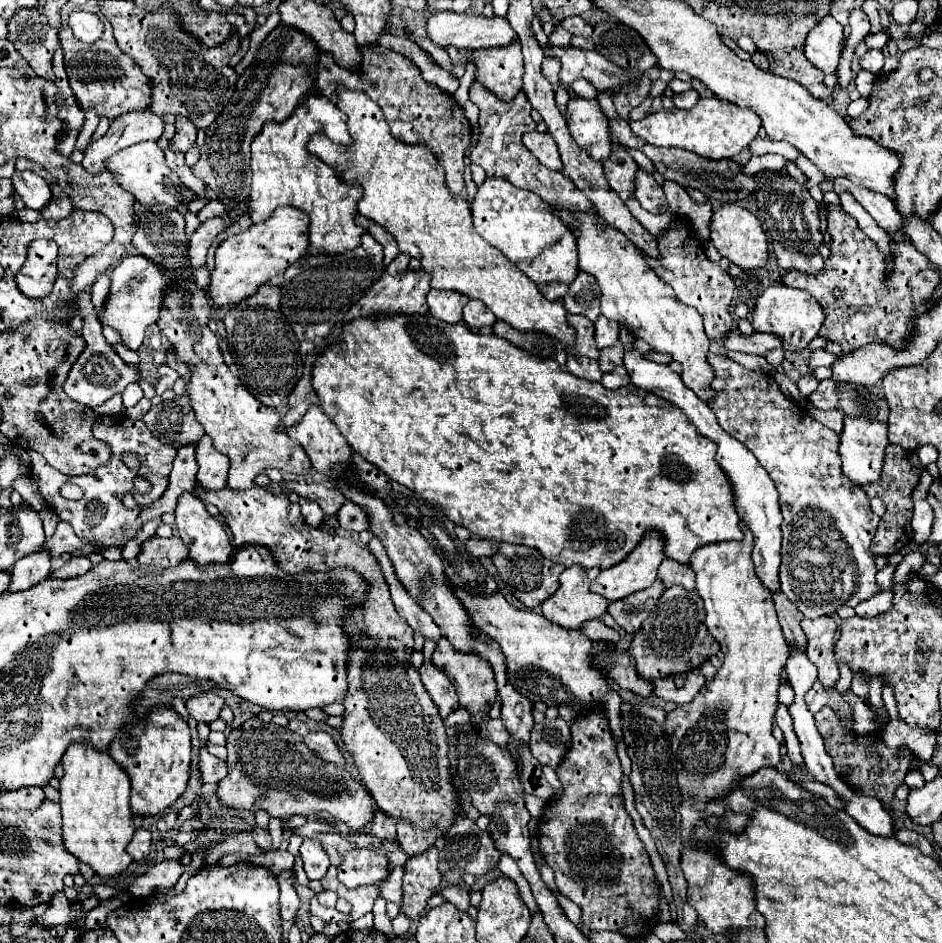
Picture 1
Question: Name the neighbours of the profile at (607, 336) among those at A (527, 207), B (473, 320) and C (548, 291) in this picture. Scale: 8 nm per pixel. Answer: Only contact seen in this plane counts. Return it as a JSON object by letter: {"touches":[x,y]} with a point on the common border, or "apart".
{"A":"apart","B":"apart","C":"apart"}

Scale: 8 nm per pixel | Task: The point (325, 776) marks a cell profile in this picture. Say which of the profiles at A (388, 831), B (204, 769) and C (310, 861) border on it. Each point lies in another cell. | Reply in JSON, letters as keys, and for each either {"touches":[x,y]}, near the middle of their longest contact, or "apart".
{"A":{"touches":[373,819]},"B":{"touches":[226,772]},"C":"apart"}

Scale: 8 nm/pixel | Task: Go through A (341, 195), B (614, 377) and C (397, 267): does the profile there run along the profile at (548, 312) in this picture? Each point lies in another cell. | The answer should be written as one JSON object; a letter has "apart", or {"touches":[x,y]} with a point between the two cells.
{"A":{"touches":[338,143]},"B":"apart","C":{"touches":[405,254]}}

